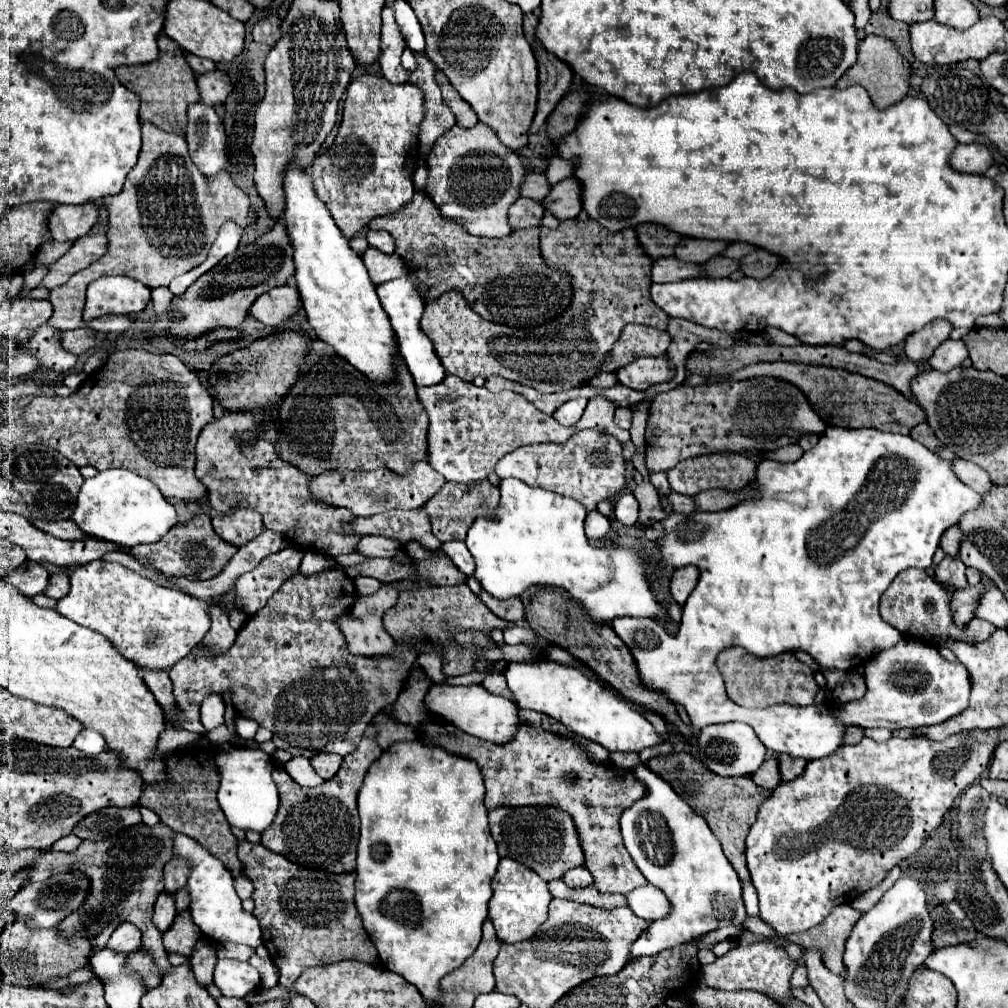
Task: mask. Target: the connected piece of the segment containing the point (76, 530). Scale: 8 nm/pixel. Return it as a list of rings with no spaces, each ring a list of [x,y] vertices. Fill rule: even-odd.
[[[30,519],[38,529],[58,537],[58,539],[86,539],[88,535],[84,535],[84,531],[80,531],[80,527],[76,527],[76,523],[70,521],[54,521],[54,523],[44,523],[44,521],[36,521],[36,519]]]

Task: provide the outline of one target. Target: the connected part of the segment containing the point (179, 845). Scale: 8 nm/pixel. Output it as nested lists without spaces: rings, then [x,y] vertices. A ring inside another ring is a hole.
[[[174,833],[172,835],[172,859],[184,859],[190,865],[190,877],[188,877],[188,895],[190,895],[190,907],[192,907],[192,921],[200,927],[200,931],[204,933],[204,937],[208,937],[212,943],[232,943],[245,944],[253,948],[257,948],[263,943],[262,935],[260,935],[260,925],[258,919],[242,909],[240,897],[232,885],[232,875],[230,871],[214,857],[210,855],[210,851],[206,847],[202,847],[200,843],[192,841],[192,837],[184,835],[184,833]]]

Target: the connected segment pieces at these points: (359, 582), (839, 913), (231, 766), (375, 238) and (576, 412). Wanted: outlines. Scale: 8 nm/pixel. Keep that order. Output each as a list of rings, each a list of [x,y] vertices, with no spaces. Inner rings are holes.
[[[358,577],[354,579],[354,585],[356,585],[358,595],[374,595],[382,587],[382,583],[374,577]]]
[[[838,905],[832,909],[832,913],[824,919],[824,923],[804,931],[788,935],[788,941],[798,943],[802,949],[818,947],[824,955],[824,965],[832,973],[844,975],[844,943],[856,925],[856,921],[862,917],[862,911],[850,907],[850,905]]]
[[[222,745],[216,755],[216,765],[222,775],[218,789],[218,803],[232,827],[262,833],[274,821],[278,811],[278,791],[272,781],[274,761],[260,749],[238,749],[234,745]]]
[[[368,231],[368,243],[382,253],[394,253],[394,239],[386,231]]]
[[[581,397],[572,399],[572,401],[566,401],[562,407],[556,409],[554,419],[556,419],[558,423],[562,423],[562,425],[574,425],[574,423],[582,417],[587,403],[588,400]]]

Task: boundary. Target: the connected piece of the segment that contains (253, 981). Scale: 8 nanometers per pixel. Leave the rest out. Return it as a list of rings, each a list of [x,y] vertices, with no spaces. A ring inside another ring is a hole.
[[[220,959],[214,969],[214,985],[224,997],[244,999],[244,995],[260,987],[260,973],[248,961]]]

